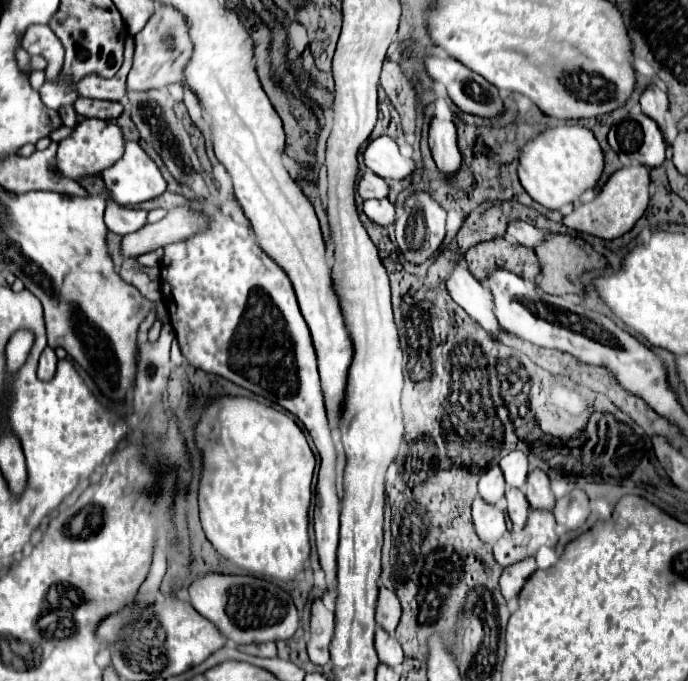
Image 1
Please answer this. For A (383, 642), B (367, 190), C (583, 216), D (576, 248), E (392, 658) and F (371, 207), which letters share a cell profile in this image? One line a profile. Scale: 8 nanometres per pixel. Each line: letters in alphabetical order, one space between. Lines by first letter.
A E
B
C
D
F

